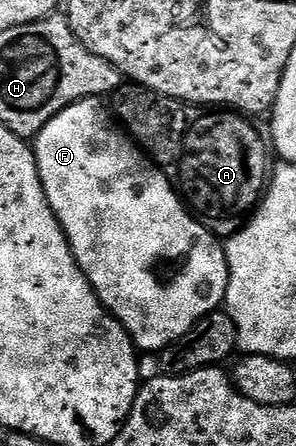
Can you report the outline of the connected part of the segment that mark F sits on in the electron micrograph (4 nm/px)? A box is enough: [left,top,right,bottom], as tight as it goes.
[35,99,229,351]

